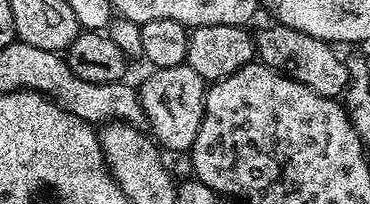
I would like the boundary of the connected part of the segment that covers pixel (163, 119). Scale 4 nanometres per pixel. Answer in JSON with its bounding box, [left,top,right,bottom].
[138,64,204,151]

